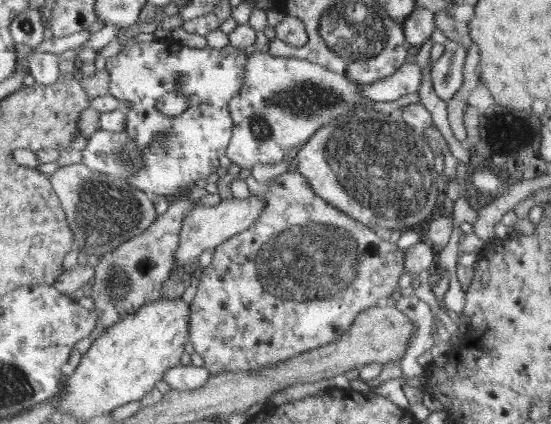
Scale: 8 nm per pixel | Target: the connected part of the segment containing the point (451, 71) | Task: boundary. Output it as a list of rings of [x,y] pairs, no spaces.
[[[447,39],[444,54],[430,69],[431,88],[441,101],[452,100],[462,88],[464,60],[468,54],[466,51],[466,46]]]

